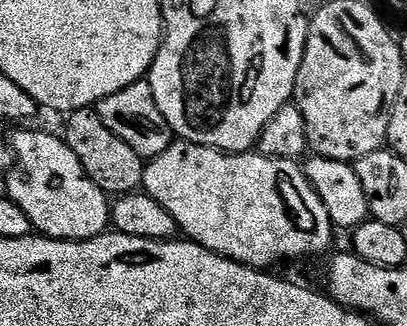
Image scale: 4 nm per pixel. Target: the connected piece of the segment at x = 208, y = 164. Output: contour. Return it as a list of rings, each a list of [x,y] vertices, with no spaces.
[[[178,140],[163,155],[146,164],[143,189],[171,211],[171,219],[175,219],[178,230],[188,240],[241,265],[269,271],[276,261],[285,261],[288,257],[313,257],[316,253],[330,252],[334,223],[327,215],[327,207],[323,207],[323,199],[319,199],[297,161],[262,157],[256,151],[222,153],[219,149]]]

